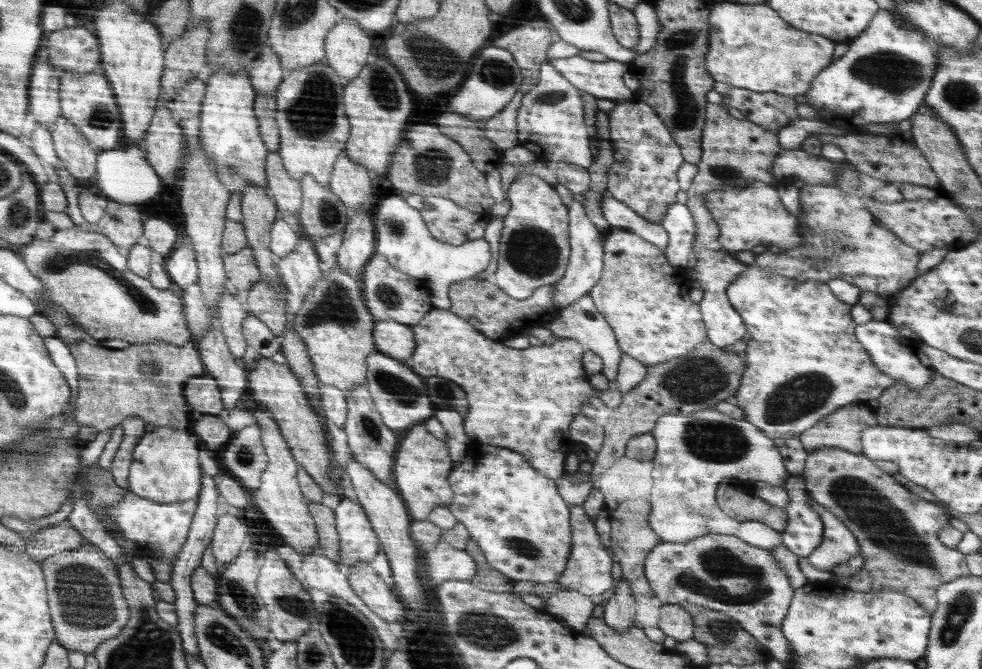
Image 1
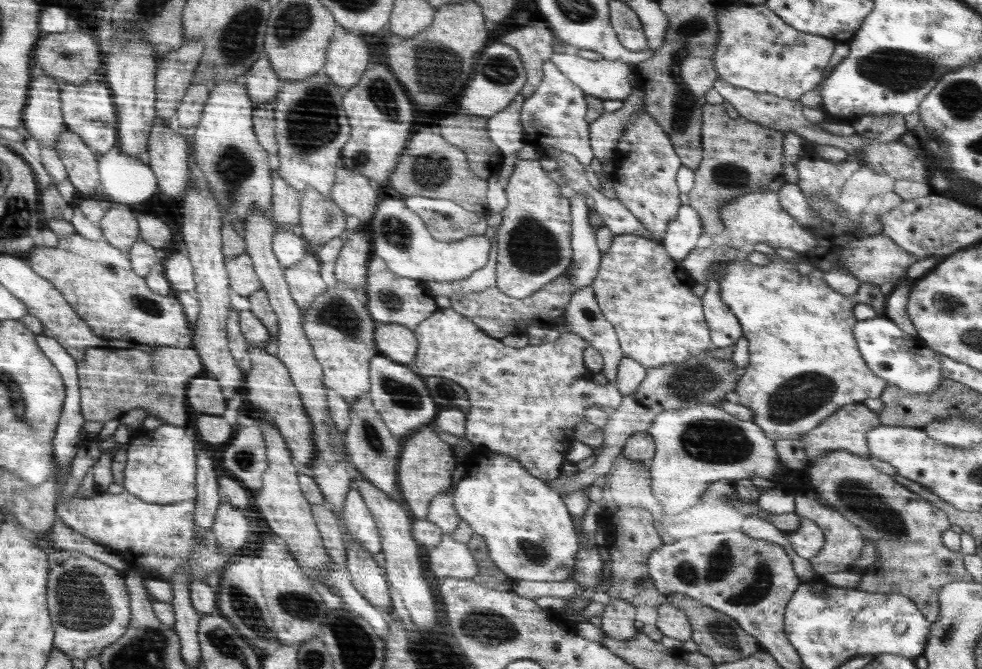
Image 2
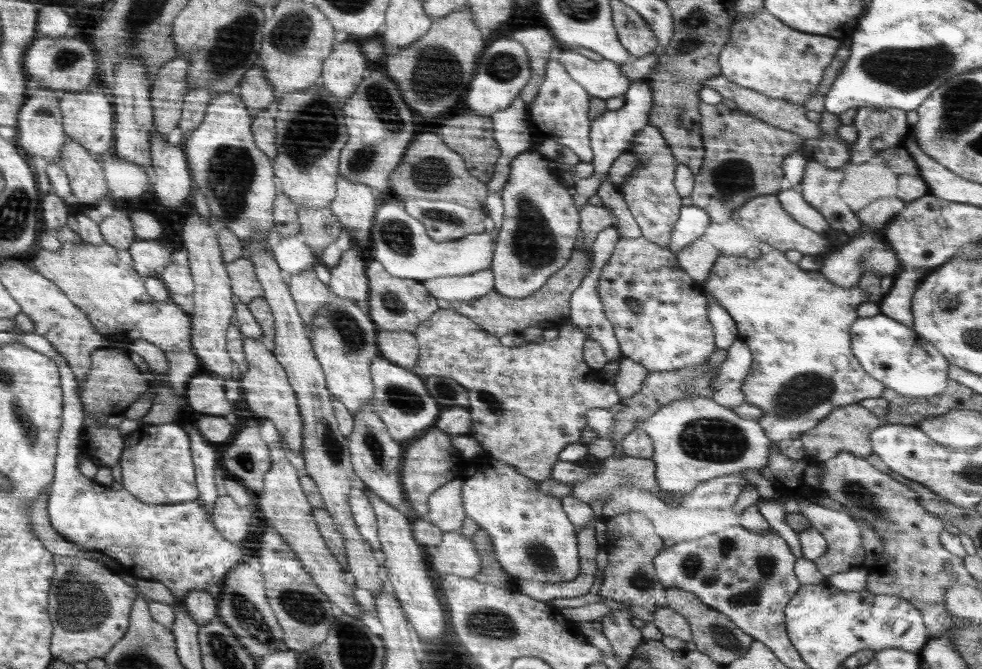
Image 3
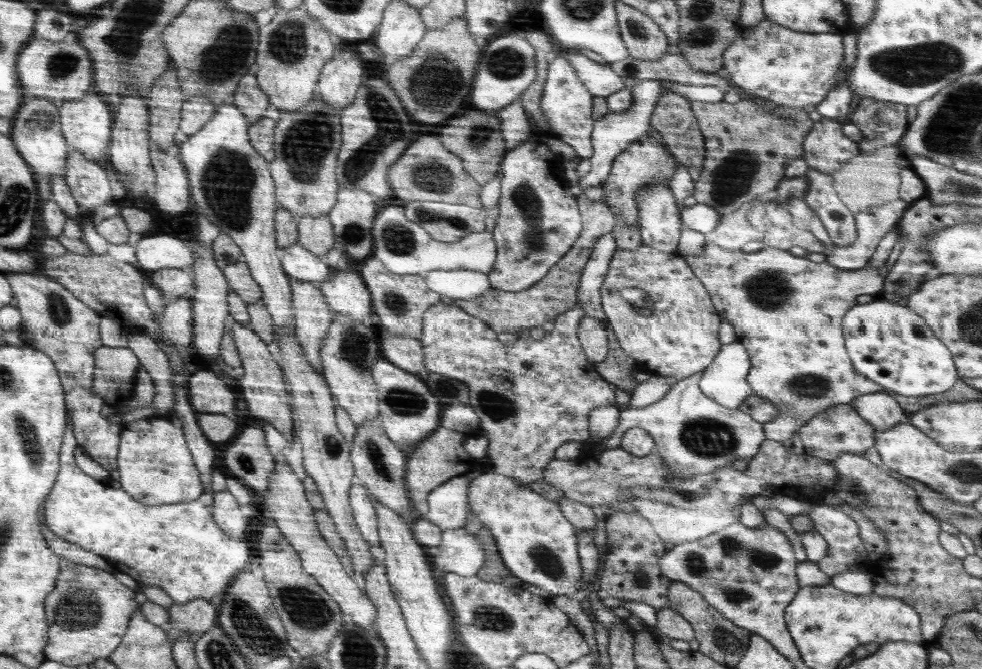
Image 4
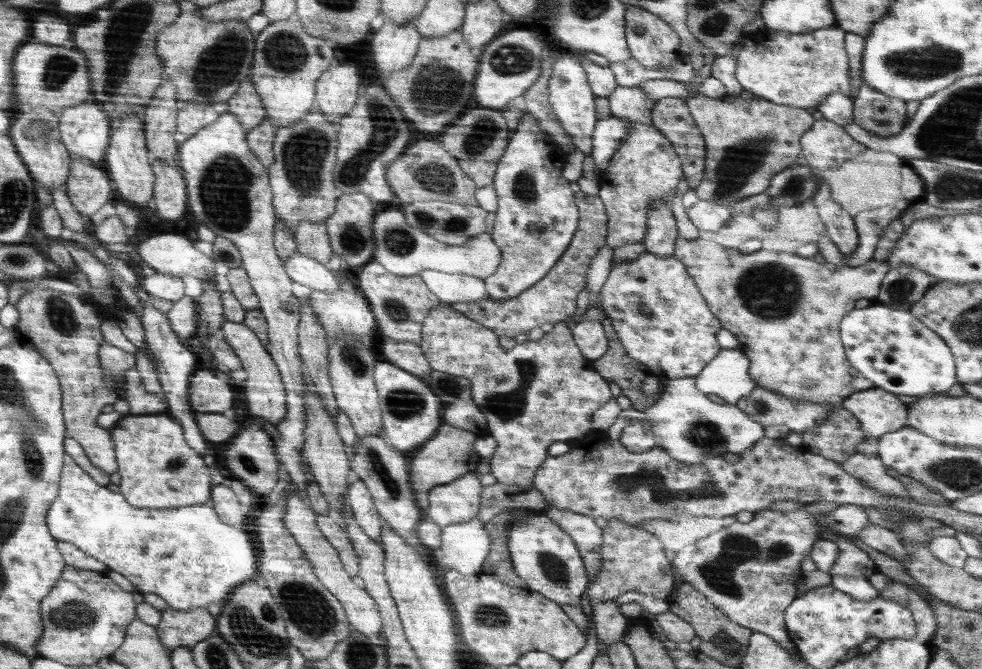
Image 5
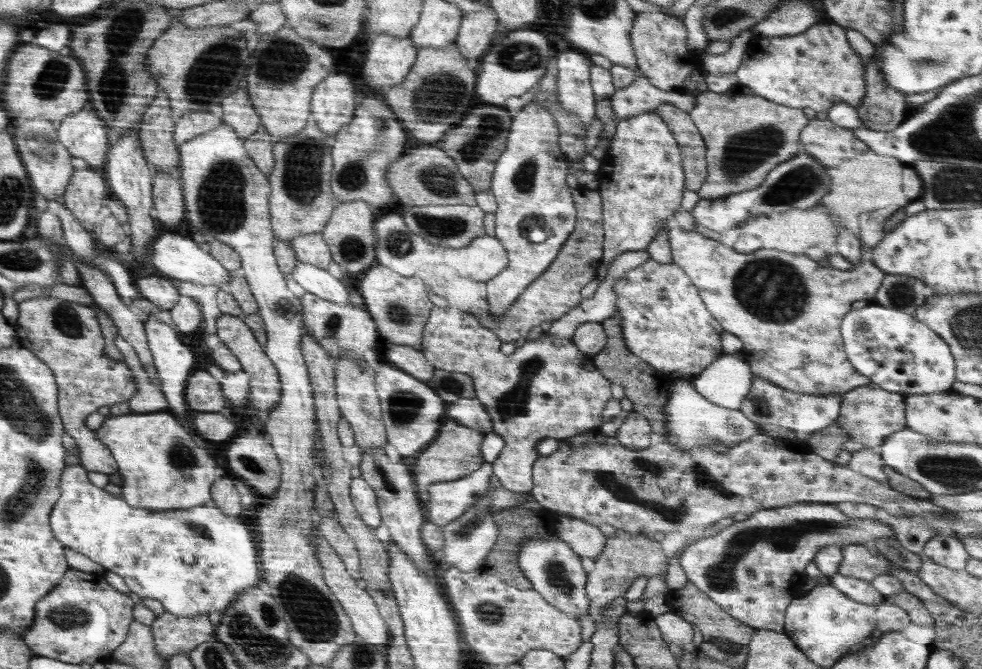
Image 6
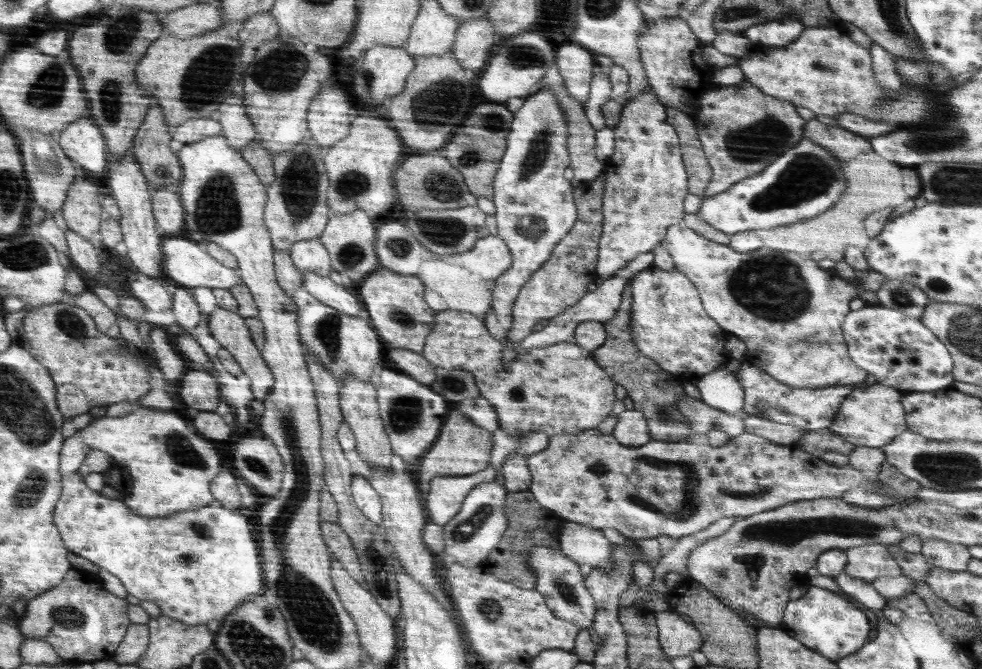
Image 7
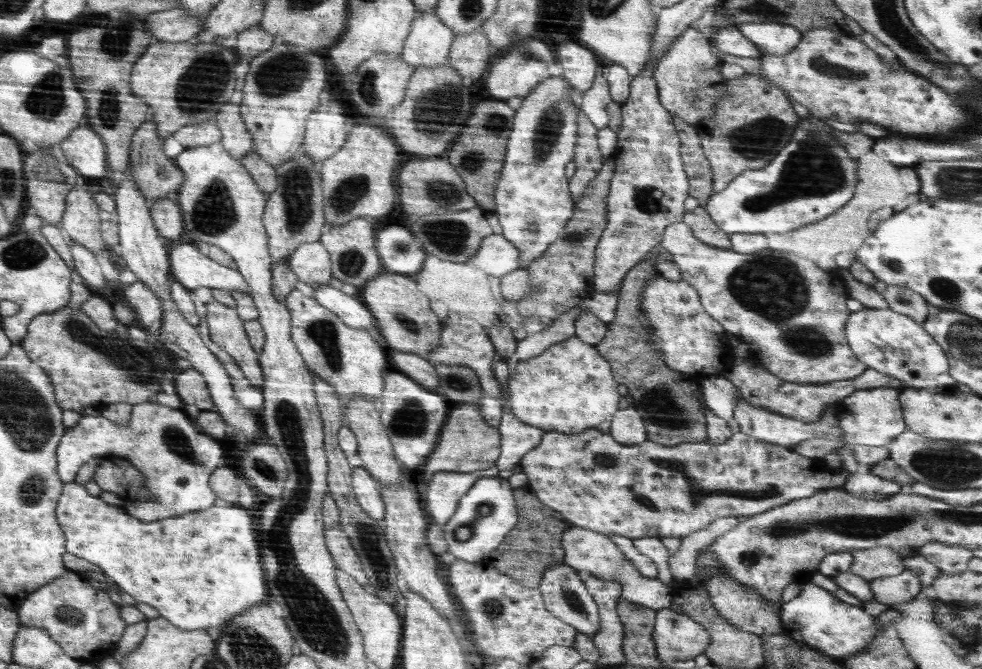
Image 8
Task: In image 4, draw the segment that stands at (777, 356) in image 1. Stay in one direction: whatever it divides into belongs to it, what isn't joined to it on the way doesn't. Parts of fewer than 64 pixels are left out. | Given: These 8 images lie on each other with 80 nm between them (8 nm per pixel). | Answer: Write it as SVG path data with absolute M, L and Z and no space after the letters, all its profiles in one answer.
M707 241L703 250L698 256L686 255L685 261L708 291L718 316L733 326L737 341L749 353L751 367L747 381L753 390L752 396L762 399L762 402L770 402L776 408L776 419L762 425L767 440L785 442L816 414L840 405L850 404L876 431L889 430L904 422L900 406L885 393L883 386L856 372L842 332L842 318L848 310L860 301L880 297L886 284L885 278L891 272L892 260L879 269L866 265L850 272L839 271L826 261L813 263L804 257L794 256L790 251L768 246L756 252L745 252L724 250Z

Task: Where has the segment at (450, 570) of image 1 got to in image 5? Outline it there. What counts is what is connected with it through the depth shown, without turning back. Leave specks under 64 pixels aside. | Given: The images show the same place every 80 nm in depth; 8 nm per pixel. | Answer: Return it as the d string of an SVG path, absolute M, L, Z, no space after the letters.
M478 515L444 527L441 530L441 545L434 551L440 566L462 574L480 572L489 552L490 538Z

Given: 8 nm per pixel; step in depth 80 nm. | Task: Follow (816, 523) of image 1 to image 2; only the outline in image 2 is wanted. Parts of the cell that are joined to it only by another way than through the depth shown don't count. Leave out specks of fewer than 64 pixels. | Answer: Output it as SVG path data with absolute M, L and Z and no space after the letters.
M801 518L800 526L794 531L785 532L785 537L793 551L806 560L818 554L825 542L825 537L820 527L807 518Z

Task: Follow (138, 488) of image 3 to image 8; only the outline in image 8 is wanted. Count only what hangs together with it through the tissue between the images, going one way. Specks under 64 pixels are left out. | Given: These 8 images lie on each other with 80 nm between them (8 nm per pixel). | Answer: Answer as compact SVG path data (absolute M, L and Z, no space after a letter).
M163 401L136 404L132 408L130 421L126 424L116 424L102 416L82 416L78 424L67 429L66 435L61 439L61 445L57 450L57 474L62 478L62 482L73 482L81 467L88 464L92 458L109 455L128 460L144 476L145 487L151 492L151 498L126 501L125 505L125 511L138 520L152 522L209 509L217 498L213 487L209 485L209 480L212 472L223 465L221 441L204 436L204 432L198 429L182 408L172 409L165 406Z

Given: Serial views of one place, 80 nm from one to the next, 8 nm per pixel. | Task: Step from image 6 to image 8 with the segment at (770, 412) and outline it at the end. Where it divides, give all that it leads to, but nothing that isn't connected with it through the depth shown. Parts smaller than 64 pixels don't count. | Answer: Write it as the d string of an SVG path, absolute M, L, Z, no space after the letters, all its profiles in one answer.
M744 362L735 365L726 373L727 379L737 388L742 398L746 399L748 404L756 408L764 408L768 412L776 412L780 416L792 417L800 422L818 422L822 414L830 408L830 404L840 405L841 400L850 396L856 390L871 388L903 388L901 380L886 376L874 369L867 368L860 377L846 379L845 381L832 381L831 383L806 384L797 382L783 381L778 375L772 374L767 369L756 366L752 363Z

